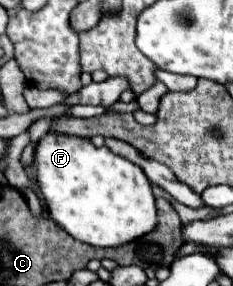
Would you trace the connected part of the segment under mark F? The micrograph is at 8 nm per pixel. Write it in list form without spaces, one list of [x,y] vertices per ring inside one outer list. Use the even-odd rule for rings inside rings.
[[[47,133],[35,145],[35,177],[37,185],[45,197],[49,207],[49,217],[65,229],[73,239],[95,245],[95,247],[117,247],[121,243],[129,243],[157,225],[157,209],[155,197],[151,191],[151,183],[135,163],[127,161],[121,155],[115,155],[109,147],[95,147],[85,137],[65,135],[65,133]]]

